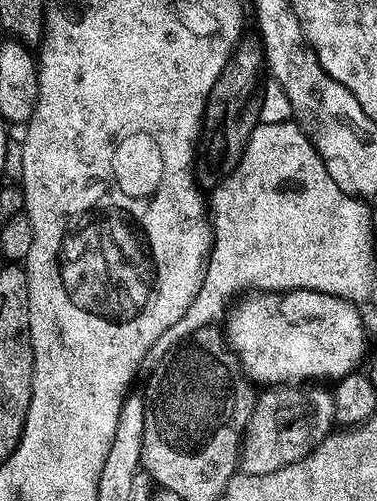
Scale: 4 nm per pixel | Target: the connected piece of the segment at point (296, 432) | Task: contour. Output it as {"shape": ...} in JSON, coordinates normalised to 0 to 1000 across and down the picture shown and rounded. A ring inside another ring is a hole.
{"shape":[[[761,762],[748,770],[700,772],[684,784],[676,818],[655,844],[653,862],[645,864],[639,934],[653,948],[714,946],[724,938],[745,938],[756,930],[809,914],[883,860],[894,846],[889,792],[875,780],[865,782],[857,774],[836,772],[846,770],[806,770],[793,762]]]}

